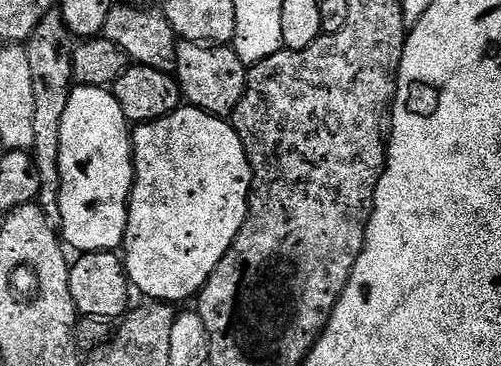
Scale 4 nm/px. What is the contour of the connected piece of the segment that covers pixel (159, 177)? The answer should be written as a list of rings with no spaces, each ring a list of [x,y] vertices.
[[[183,107],[172,115],[168,115],[159,121],[147,121],[139,124],[132,133],[132,148],[134,150],[134,187],[130,191],[130,210],[126,220],[126,240],[124,242],[124,264],[126,266],[127,278],[135,290],[143,293],[143,298],[153,299],[158,303],[179,303],[197,298],[201,293],[206,280],[216,271],[220,259],[232,247],[240,227],[246,222],[246,212],[250,210],[250,183],[252,174],[248,155],[244,151],[244,143],[240,135],[234,129],[229,120],[215,117],[212,113],[206,113],[202,109]]]

